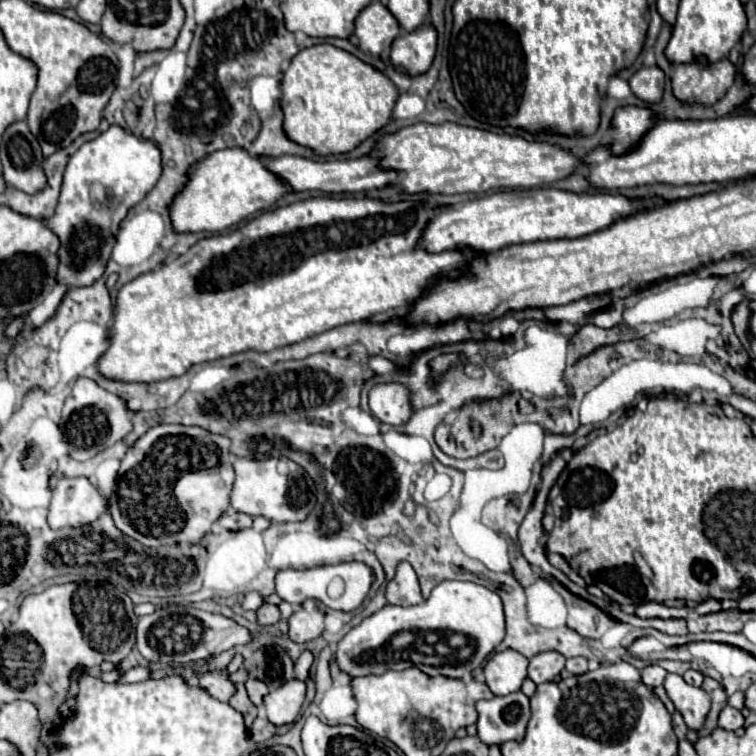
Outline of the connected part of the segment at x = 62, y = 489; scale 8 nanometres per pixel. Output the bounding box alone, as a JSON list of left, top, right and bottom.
[48,478,106,528]

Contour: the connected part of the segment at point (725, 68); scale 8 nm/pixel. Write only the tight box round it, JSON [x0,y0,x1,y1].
[672,60,736,106]

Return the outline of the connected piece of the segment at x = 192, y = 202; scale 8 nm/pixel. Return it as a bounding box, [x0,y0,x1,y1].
[170,148,288,232]

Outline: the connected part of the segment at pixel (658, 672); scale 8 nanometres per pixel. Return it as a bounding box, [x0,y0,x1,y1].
[640,664,668,688]

